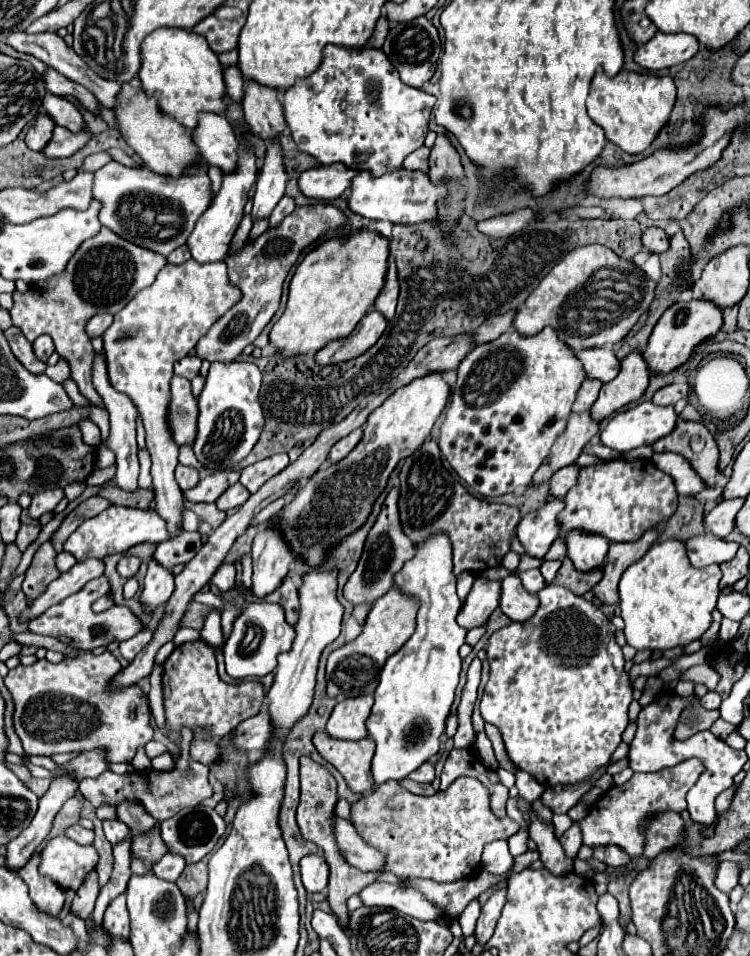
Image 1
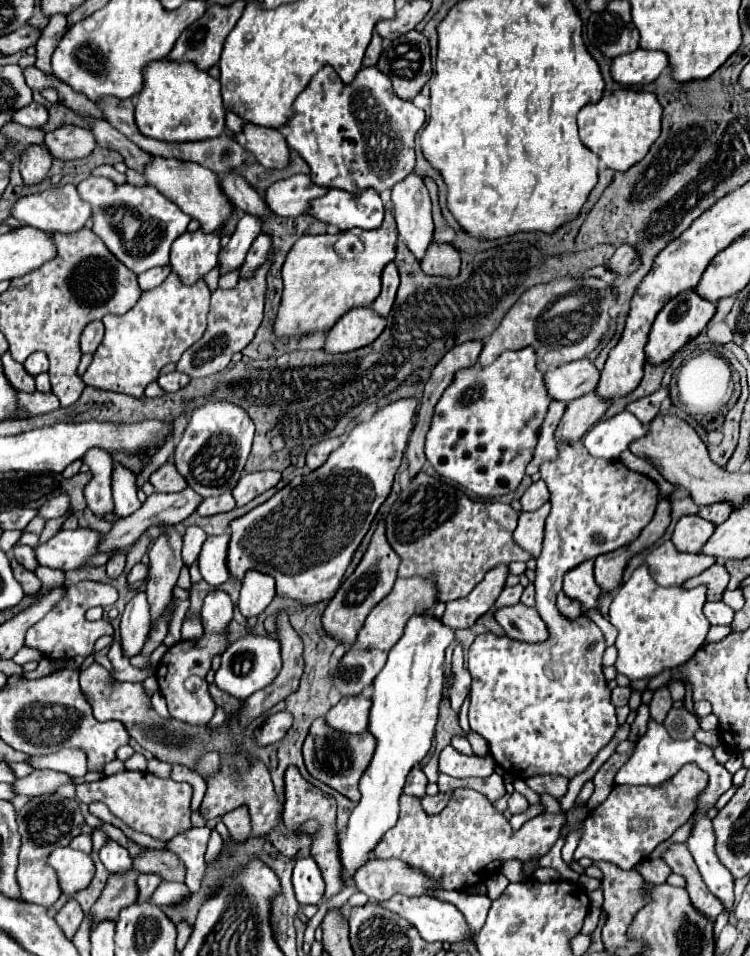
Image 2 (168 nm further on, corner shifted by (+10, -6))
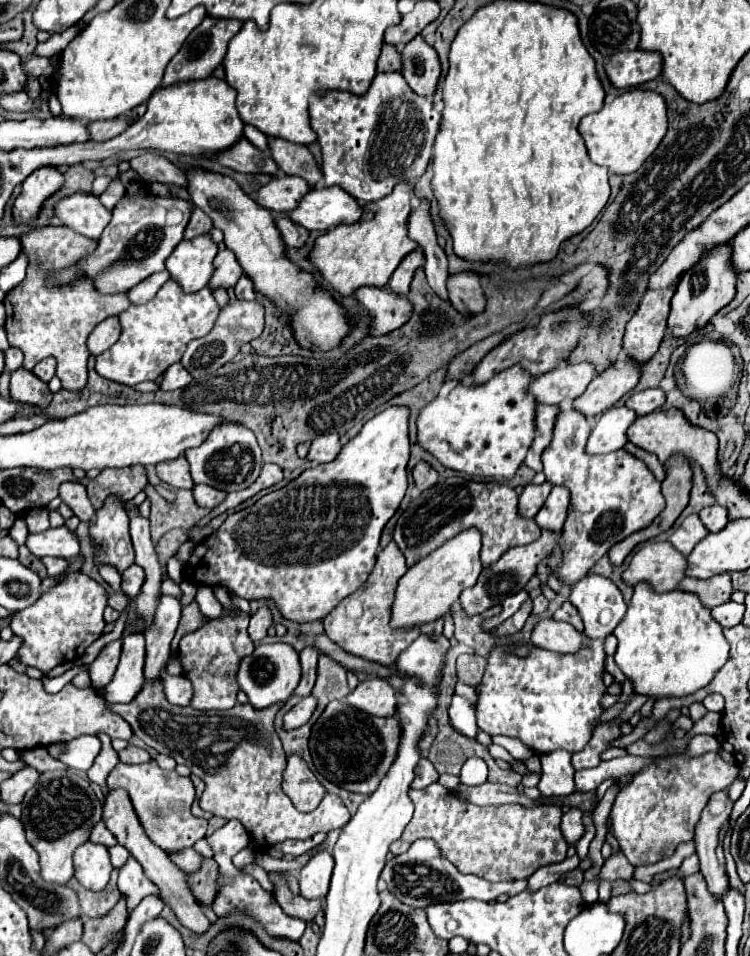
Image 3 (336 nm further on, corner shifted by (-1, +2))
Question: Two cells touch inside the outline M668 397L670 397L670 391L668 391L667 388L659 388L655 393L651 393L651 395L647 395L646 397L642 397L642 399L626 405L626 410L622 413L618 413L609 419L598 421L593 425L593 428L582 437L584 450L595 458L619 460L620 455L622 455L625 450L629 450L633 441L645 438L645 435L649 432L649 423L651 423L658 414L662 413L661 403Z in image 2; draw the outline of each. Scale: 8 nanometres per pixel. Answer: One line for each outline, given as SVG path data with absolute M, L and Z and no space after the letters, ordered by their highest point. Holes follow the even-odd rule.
M659 388L655 393L642 397L637 401L633 401L626 405L626 410L637 416L637 419L645 426L649 426L649 423L662 413L662 404L665 399L670 397L670 391L667 388Z
M624 410L622 413L598 421L582 437L584 450L592 457L608 460L619 460L625 450L629 450L633 441L645 438L649 432L636 415Z

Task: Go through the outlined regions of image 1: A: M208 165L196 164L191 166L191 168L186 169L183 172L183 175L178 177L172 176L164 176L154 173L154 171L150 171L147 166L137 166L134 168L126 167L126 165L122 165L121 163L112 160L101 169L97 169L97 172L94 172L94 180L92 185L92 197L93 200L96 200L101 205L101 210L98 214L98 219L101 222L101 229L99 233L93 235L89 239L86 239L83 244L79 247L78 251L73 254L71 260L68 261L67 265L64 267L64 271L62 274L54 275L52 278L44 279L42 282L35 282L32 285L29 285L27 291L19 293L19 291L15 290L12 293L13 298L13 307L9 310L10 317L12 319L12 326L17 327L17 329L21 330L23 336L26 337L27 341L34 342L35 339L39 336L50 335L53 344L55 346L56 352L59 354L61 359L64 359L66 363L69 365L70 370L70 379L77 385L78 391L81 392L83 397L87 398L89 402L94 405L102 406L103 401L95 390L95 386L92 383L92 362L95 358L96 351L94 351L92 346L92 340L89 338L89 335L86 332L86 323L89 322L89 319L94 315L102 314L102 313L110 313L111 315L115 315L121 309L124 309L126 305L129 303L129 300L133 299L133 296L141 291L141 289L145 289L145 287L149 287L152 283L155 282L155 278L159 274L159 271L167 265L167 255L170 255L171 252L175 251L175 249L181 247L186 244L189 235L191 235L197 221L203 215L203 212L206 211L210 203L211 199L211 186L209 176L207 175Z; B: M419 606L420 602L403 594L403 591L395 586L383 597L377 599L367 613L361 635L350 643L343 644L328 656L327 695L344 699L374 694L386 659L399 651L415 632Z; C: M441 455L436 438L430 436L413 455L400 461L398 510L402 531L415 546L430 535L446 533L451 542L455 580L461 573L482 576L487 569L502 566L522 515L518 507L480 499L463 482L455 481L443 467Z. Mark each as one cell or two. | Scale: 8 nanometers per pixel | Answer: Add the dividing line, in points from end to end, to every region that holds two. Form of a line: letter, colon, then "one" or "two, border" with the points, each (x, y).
A: two, border (102, 226), (110, 228), (130, 242), (158, 252), (165, 258)
B: one
C: one

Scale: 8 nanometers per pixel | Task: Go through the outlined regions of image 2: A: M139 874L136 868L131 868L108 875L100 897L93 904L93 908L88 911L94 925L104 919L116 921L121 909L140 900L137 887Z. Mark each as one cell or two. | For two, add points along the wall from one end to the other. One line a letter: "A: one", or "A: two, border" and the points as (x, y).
A: one

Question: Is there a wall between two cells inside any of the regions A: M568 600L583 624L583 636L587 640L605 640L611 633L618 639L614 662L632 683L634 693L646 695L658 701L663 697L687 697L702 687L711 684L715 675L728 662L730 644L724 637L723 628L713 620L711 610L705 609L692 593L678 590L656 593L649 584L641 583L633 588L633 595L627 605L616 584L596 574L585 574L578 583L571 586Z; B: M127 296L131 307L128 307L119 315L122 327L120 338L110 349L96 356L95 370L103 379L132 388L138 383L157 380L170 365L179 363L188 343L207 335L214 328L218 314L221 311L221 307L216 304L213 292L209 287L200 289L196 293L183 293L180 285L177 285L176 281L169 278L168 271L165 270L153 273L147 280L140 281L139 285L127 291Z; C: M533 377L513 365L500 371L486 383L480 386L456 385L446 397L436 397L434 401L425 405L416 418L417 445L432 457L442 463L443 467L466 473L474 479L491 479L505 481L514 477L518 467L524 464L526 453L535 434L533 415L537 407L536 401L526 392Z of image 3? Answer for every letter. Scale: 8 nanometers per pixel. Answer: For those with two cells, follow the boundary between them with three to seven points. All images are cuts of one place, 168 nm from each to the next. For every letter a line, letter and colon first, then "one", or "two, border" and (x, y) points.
A: two, border (628, 605), (623, 618), (615, 626), (613, 633)
B: two, border (169, 278), (149, 300), (131, 306)
C: one

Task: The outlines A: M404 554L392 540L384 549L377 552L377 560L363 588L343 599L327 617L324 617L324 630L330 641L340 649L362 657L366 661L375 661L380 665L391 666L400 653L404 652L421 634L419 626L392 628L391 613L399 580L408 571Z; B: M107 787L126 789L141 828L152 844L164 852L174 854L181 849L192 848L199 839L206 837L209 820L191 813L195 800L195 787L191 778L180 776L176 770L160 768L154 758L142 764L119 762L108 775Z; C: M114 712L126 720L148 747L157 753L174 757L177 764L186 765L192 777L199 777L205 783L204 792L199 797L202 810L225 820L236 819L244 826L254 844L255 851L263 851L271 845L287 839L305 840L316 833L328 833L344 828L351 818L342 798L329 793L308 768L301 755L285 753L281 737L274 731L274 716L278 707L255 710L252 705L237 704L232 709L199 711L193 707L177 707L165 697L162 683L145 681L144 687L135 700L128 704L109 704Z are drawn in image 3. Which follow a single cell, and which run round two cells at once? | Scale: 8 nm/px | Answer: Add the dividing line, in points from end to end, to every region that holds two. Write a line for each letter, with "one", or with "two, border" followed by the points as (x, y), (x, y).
A: one
B: one
C: two, border (287, 756), (281, 787), (283, 792), (299, 810), (313, 810), (326, 791)

